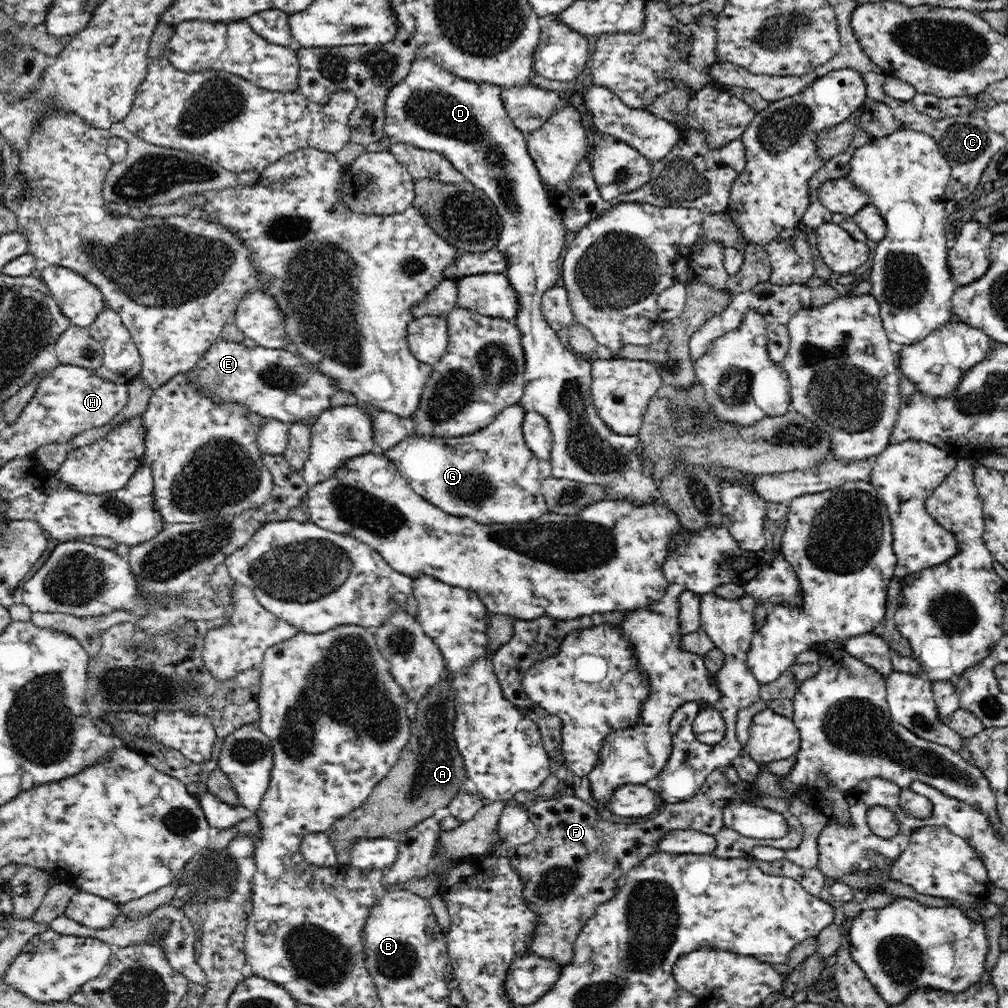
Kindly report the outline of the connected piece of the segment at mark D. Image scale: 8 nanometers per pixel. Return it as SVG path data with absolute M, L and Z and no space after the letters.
M419 55L412 64L407 78L392 88L387 96L383 132L395 142L411 144L448 158L452 166L478 190L483 190L495 206L501 224L495 248L507 258L505 275L520 296L520 312L513 322L522 333L523 351L527 356L524 372L526 384L518 404L526 411L542 413L551 426L551 476L602 486L602 491L608 492L608 496L616 496L615 500L639 502L645 506L655 505L658 499L654 499L651 493L659 490L658 481L654 477L654 461L650 457L642 457L640 453L644 448L642 438L638 435L621 436L604 425L593 405L590 362L572 350L568 351L560 339L561 333L553 329L542 314L541 304L545 289L561 284L558 260L564 248L564 225L560 215L549 202L538 165L527 148L526 134L516 128L504 108L501 89L492 83L468 82Z

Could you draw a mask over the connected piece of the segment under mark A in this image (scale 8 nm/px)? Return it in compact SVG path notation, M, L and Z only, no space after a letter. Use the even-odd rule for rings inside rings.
M444 672L440 682L417 702L417 713L410 724L411 735L398 762L375 786L364 804L335 820L325 831L338 854L337 866L350 865L350 846L357 838L389 837L394 832L404 832L426 817L444 813L456 792L469 786L463 756L455 744L456 703L456 687L450 673Z

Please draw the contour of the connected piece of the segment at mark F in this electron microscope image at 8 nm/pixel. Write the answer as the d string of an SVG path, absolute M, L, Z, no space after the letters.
M732 764L721 765L708 774L708 778L690 800L663 803L662 814L640 824L612 824L607 817L575 796L561 795L555 799L532 802L526 806L528 816L536 825L538 836L529 844L516 847L512 860L520 872L528 872L528 900L536 904L540 924L532 952L561 965L572 960L575 940L582 927L594 917L596 910L611 900L620 884L644 858L656 852L670 831L698 831L716 838L713 856L718 858L751 858L756 846L770 846L792 850L802 844L803 826L789 810L792 798L762 795L752 802L769 808L785 818L788 832L780 840L754 840L741 836L735 829L723 826L723 812L734 798L744 794L750 782L744 782Z

